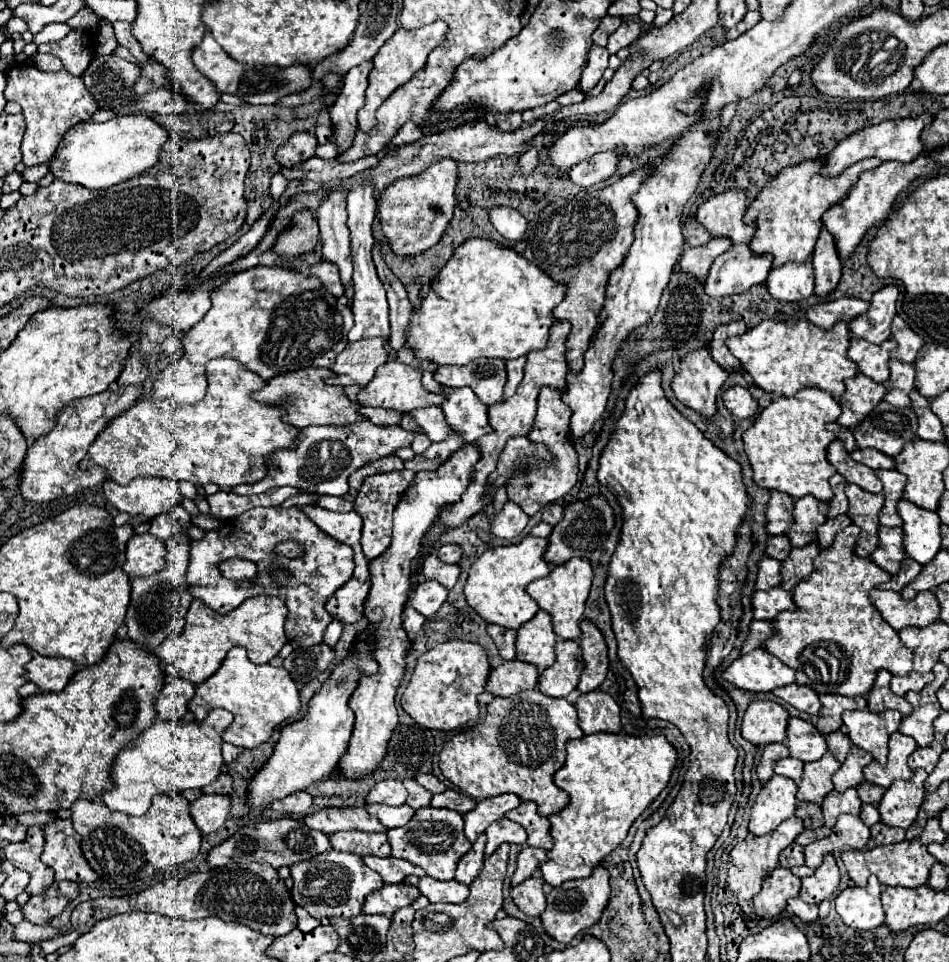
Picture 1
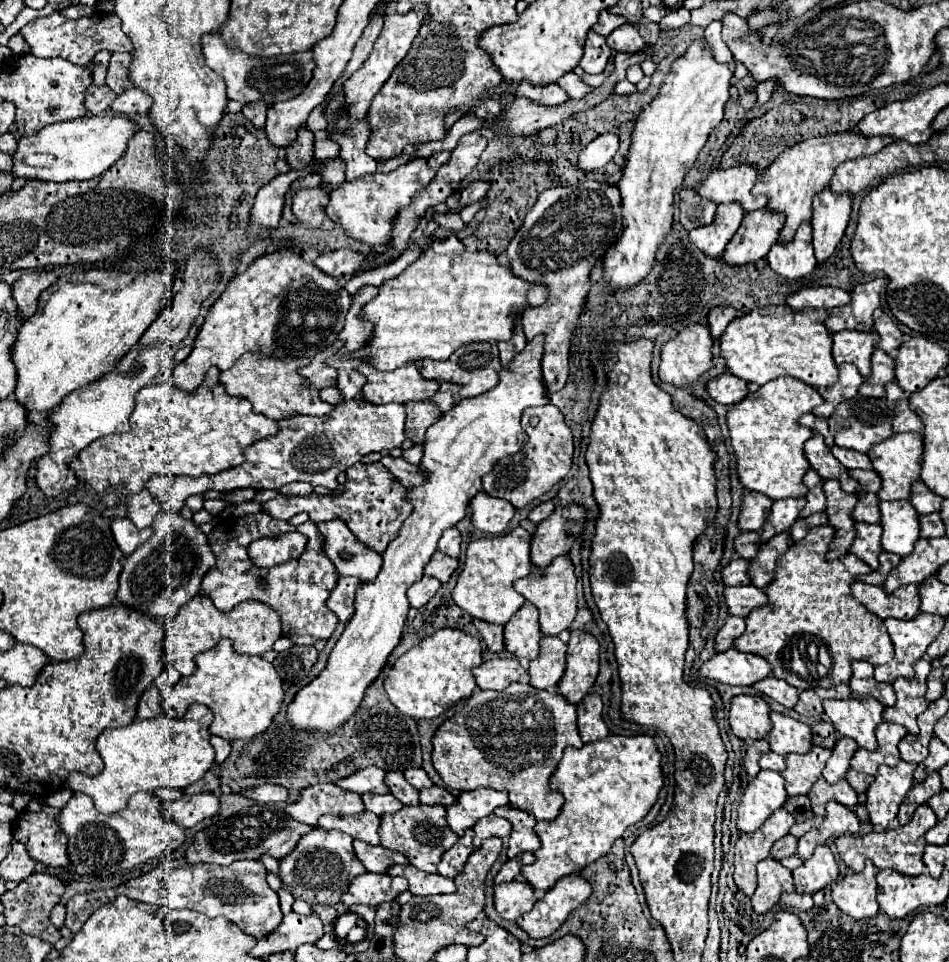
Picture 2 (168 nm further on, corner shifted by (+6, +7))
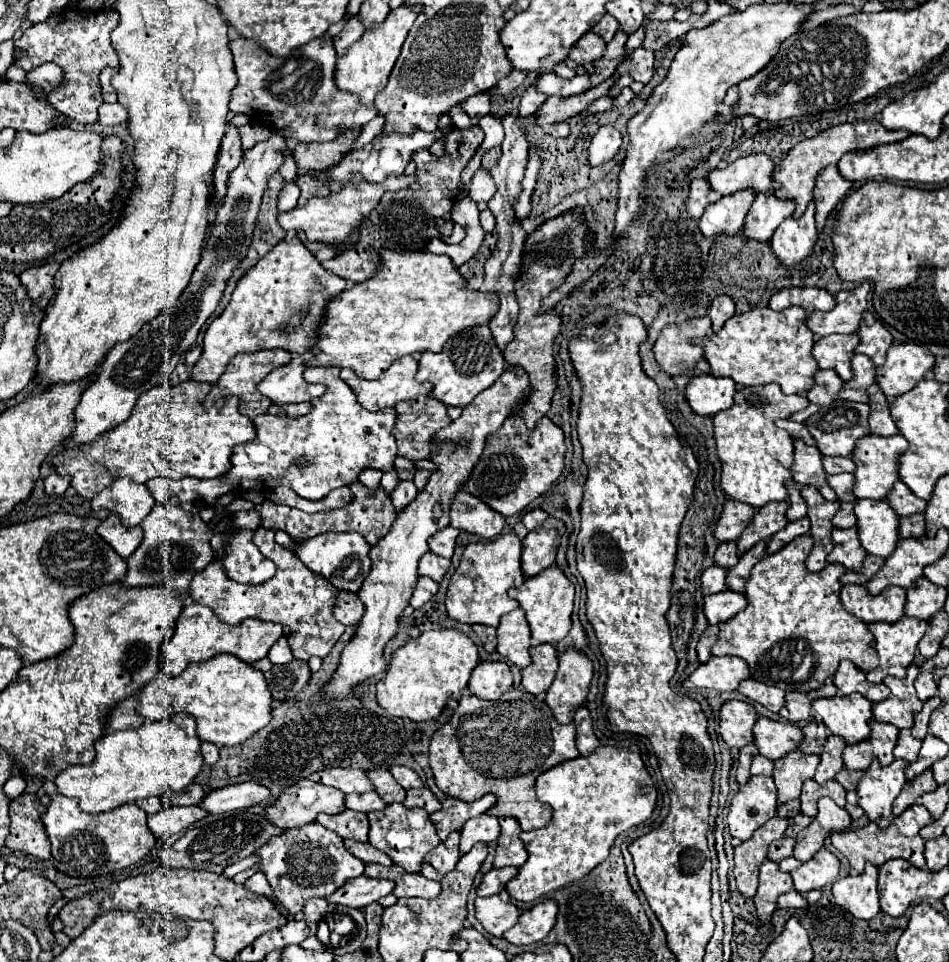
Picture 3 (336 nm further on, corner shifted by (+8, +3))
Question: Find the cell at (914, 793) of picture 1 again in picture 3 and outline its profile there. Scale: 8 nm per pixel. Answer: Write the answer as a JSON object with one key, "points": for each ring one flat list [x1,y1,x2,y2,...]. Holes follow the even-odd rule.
{"points":[[873,760,863,780,859,782,859,806,865,810,869,820,875,822,879,828,887,828,893,820,891,804,907,784,907,766,907,760,893,760,893,764,889,766,881,766,879,760]]}

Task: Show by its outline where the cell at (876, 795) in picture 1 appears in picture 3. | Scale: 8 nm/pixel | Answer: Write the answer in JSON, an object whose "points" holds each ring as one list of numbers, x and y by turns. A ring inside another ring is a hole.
{"points":[[843,768,843,770,835,776,835,780,837,780,845,790,855,790,855,788,857,788,857,784,859,784,859,780,861,780,863,776,865,776,865,772,861,772,861,770,851,772,851,770]]}

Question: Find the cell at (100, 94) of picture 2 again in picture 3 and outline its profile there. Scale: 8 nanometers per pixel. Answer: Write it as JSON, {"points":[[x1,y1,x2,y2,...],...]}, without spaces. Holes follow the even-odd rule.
{"points":[[63,10,55,16,49,16,41,24,33,24,31,28,23,30,21,38,15,42,17,48,25,50,25,56,17,58,17,64,23,70,35,68,45,62,55,62,63,68,67,76,67,84,61,90,51,92,51,102,55,108,77,120,79,124,93,124,97,122,97,108,103,104,101,88,99,88,99,72,105,66,119,66,117,50,111,44,111,30,117,26,119,14,111,10]]}

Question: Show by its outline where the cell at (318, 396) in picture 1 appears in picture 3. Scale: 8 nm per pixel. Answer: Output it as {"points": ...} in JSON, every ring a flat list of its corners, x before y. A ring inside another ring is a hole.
{"points":[[275,348,275,350,259,350,253,354,239,354,235,356,219,382,213,386,211,394,217,398,223,396,237,396,241,402,259,402,263,400,261,392,257,390,257,384,261,380,255,380,259,372,267,376,275,368,281,368,289,362,291,354,287,350]]}

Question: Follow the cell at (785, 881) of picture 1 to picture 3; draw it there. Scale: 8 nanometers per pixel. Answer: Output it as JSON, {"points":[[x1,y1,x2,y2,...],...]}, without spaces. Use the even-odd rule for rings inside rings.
{"points":[[763,860,761,872,759,872,759,888,753,898,759,920,763,920,763,922,771,920,771,914,777,908,777,898,781,894,789,892,791,888,793,888,791,874,781,872,775,862]]}

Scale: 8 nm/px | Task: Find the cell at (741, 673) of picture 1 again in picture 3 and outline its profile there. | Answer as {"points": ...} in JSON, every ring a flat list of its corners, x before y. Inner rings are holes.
{"points":[[711,656,709,662,701,664,685,682,685,688,713,688,717,692,737,690,743,680,751,678,749,664,743,658,733,656]]}

